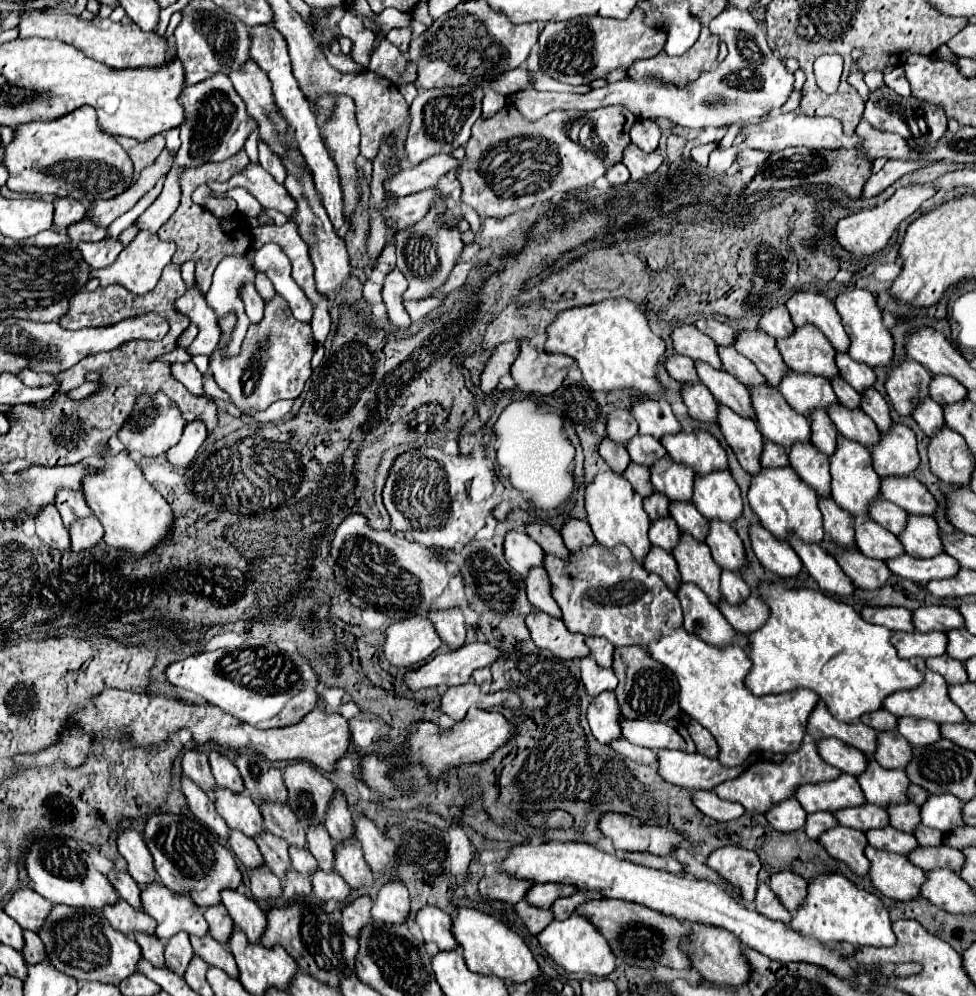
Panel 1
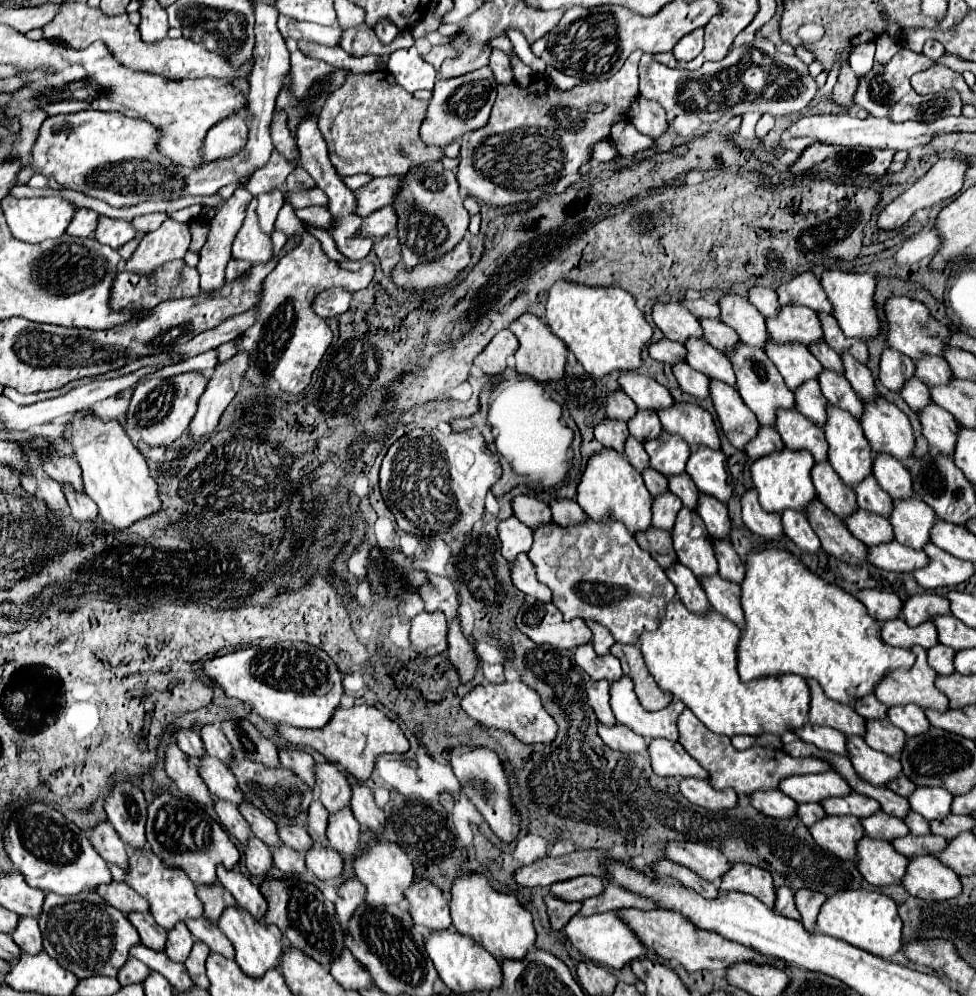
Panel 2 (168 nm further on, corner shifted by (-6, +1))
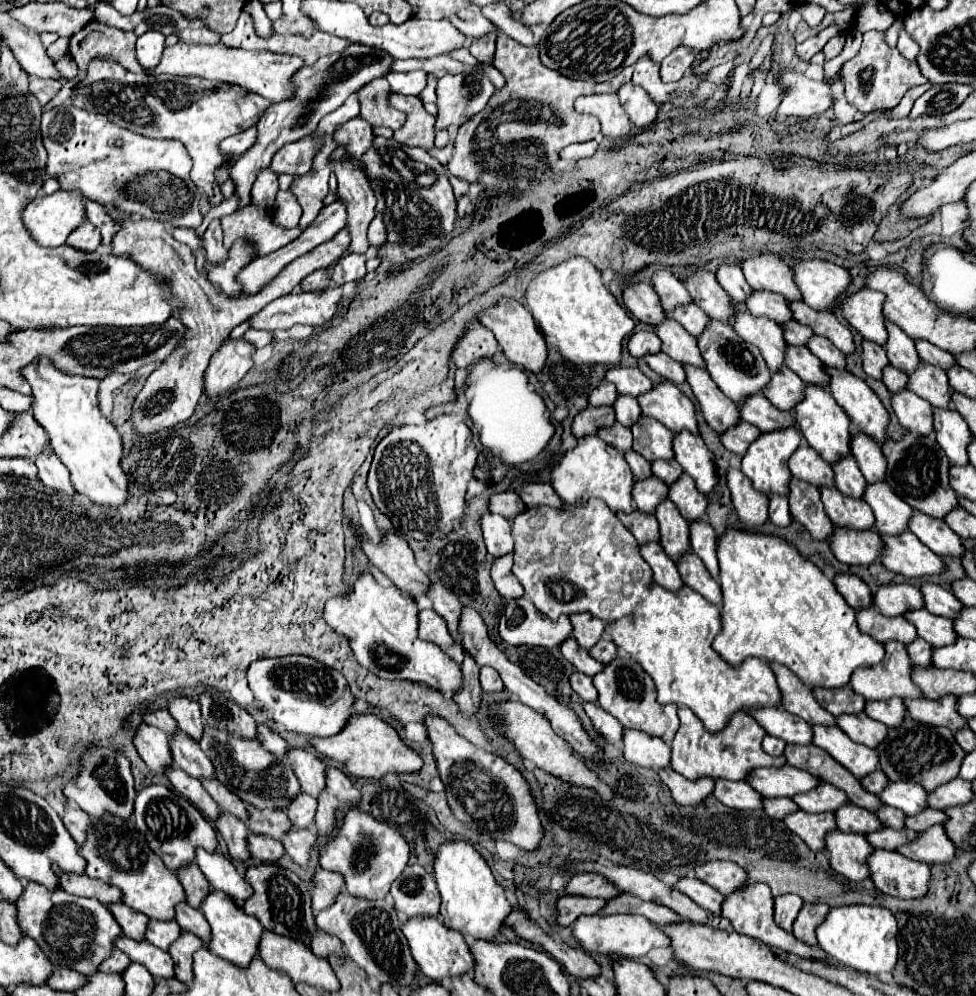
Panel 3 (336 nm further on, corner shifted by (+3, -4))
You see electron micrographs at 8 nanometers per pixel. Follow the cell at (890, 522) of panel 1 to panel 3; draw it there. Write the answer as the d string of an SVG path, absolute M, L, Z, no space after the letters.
M843 458L839 464L833 466L833 470L835 470L835 486L841 494L849 498L863 498L867 482L855 458Z

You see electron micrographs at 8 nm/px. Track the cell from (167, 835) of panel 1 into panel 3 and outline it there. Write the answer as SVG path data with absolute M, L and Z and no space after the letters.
M151 784L137 794L135 820L137 820L137 830L145 834L149 848L155 854L159 852L163 864L173 872L193 864L197 848L203 848L207 852L217 850L217 834L213 826L203 818L203 814L189 800L171 792L163 784Z

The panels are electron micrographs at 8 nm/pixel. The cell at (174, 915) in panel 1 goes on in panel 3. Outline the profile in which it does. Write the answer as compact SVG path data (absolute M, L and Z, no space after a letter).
M107 814L93 820L93 828L89 830L87 842L81 846L81 854L87 860L85 874L121 888L123 902L153 920L173 920L175 906L185 902L185 892L177 874L169 872L161 858L149 850L145 836L135 828L133 820L123 822Z

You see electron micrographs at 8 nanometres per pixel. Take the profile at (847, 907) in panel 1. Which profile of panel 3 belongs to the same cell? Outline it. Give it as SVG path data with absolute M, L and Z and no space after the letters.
M835 906L817 926L815 934L819 946L825 950L825 954L829 954L829 958L857 972L869 976L889 974L897 962L897 920L883 906Z

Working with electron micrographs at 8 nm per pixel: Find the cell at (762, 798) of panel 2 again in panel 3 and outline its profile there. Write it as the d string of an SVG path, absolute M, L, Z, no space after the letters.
M717 780L715 782L715 796L731 808L737 810L761 810L763 796L753 790L747 782L731 782L731 780Z

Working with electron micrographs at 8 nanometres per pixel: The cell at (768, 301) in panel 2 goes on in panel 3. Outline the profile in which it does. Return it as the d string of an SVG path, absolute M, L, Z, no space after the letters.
M721 264L715 276L717 276L719 284L723 286L723 290L741 306L745 304L745 298L749 298L749 294L753 294L753 288L745 282L743 270L739 264Z

